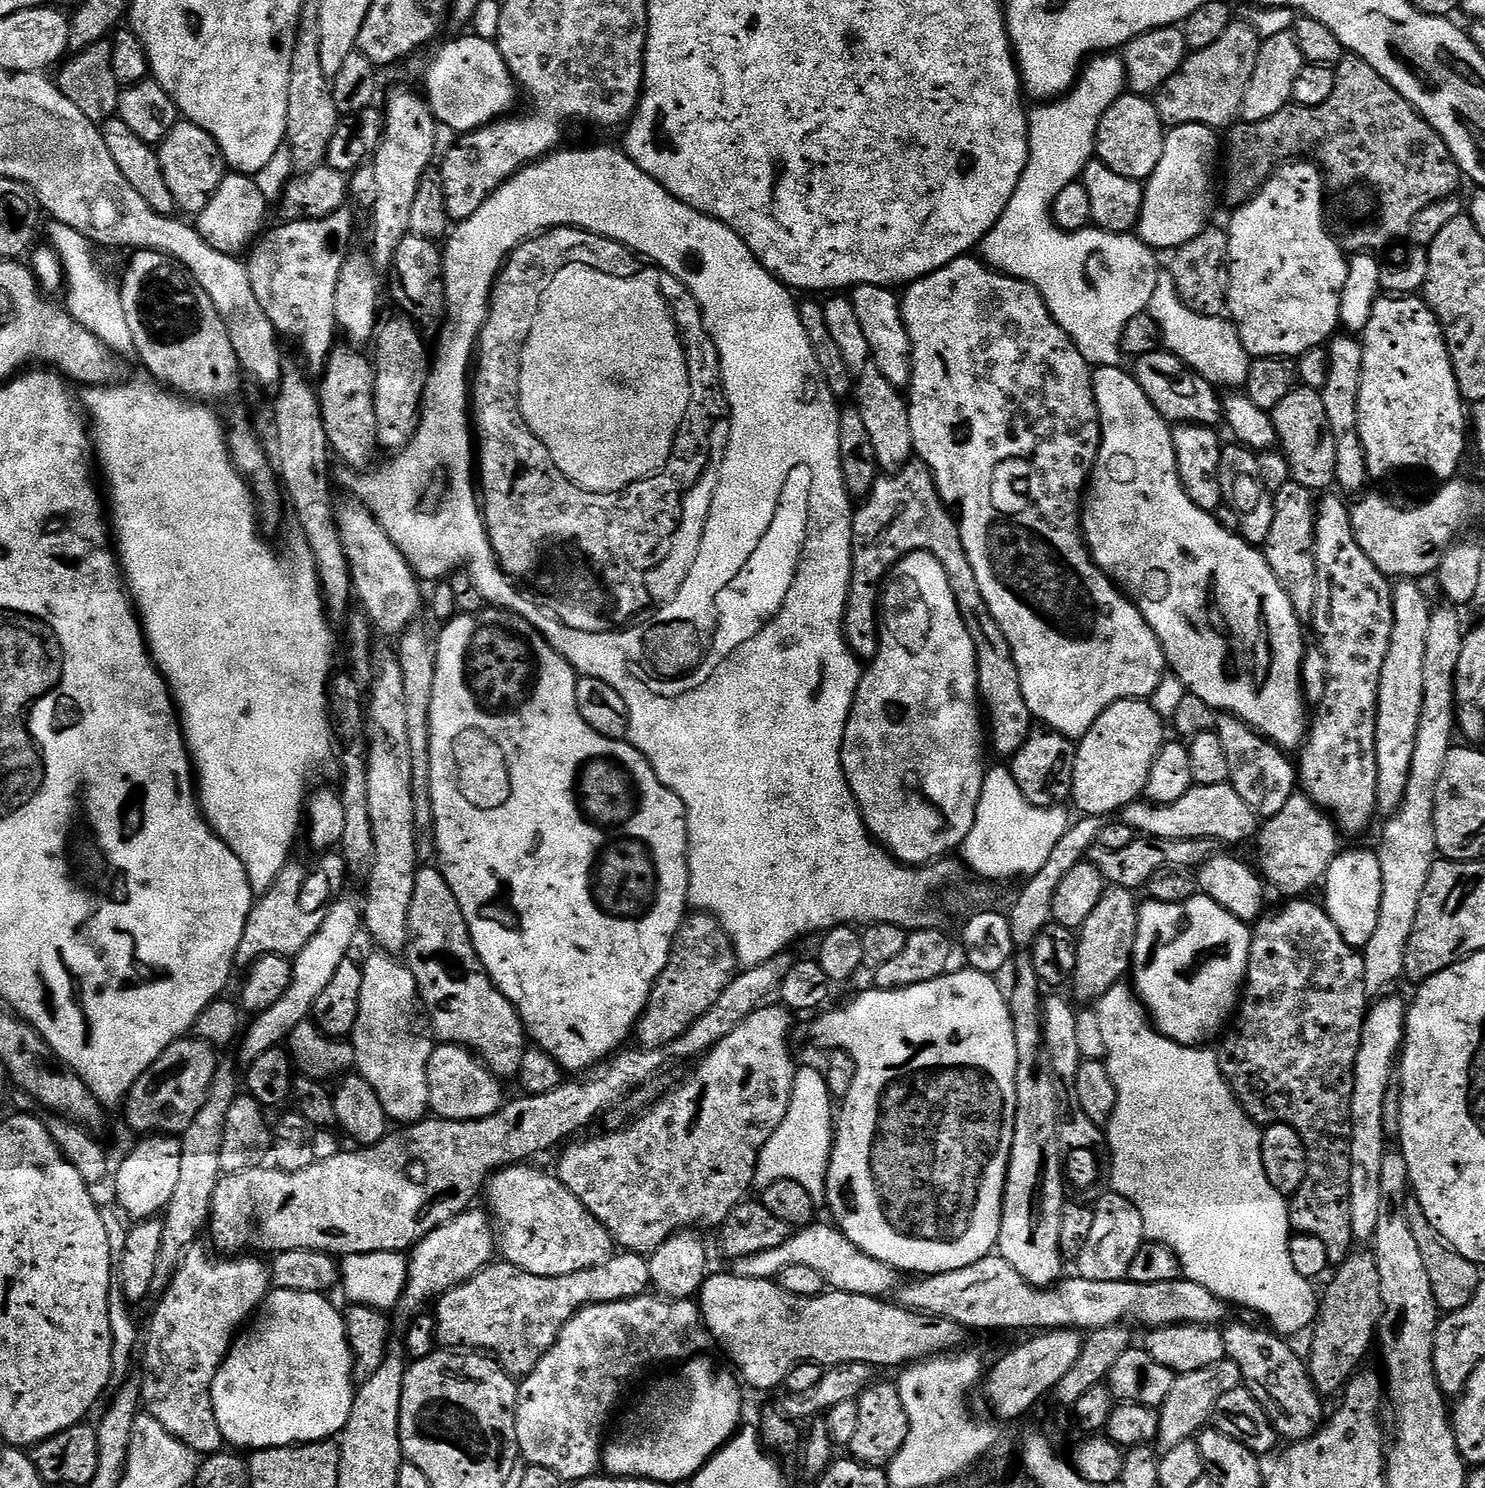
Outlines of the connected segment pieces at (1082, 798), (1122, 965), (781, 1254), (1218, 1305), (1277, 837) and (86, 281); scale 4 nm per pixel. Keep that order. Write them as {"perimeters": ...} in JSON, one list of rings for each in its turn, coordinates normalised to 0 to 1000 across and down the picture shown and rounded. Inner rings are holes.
{"perimeters":[[[[772,470],[756,470],[750,472],[734,488],[734,491],[727,495],[725,500],[725,514],[723,515],[723,526],[722,526],[721,540],[725,540],[725,546],[731,548],[748,549],[748,546],[756,546],[760,540],[764,540],[770,535],[770,529],[774,520],[774,515],[777,515],[778,508],[785,499],[785,482],[780,481],[776,476]]],[[[746,594],[742,603],[737,609],[737,612],[726,624],[726,647],[721,659],[721,665],[723,667],[721,669],[730,674],[728,675],[735,675],[740,672],[743,667],[747,667],[751,661],[755,661],[760,655],[768,614],[765,602],[766,600],[762,597]]],[[[547,821],[543,825],[538,826],[531,833],[527,835],[527,837],[506,841],[504,844],[498,844],[492,847],[492,857],[522,861],[527,856],[527,853],[529,853],[529,851],[546,851],[551,853],[551,856],[554,856],[556,864],[564,868],[595,872],[599,870],[597,868],[601,865],[604,865],[604,853],[600,852],[597,848],[591,848],[591,845],[586,845],[586,843],[575,837],[575,835],[572,835],[572,832],[570,832],[570,829],[560,822],[552,822]]],[[[669,843],[656,848],[656,851],[648,851],[648,853],[633,855],[630,858],[617,859],[615,863],[605,866],[605,876],[607,879],[614,879],[617,882],[629,883],[634,886],[640,886],[640,888],[645,888],[650,894],[661,892],[665,895],[684,895],[686,892],[698,892],[695,894],[710,894],[712,892],[723,892],[725,894],[735,894],[736,892],[746,892],[748,890],[762,888],[763,890],[771,890],[771,893],[785,892],[787,890],[813,890],[821,890],[824,884],[825,874],[821,874],[812,864],[807,864],[804,862],[798,860],[789,860],[780,862],[777,864],[769,864],[763,860],[754,860],[753,862],[734,862],[734,859],[729,859],[727,856],[714,860],[713,862],[704,865],[697,866],[692,863],[677,848],[675,844]]],[[[873,534],[855,551],[848,554],[845,563],[848,575],[847,585],[855,597],[860,597],[865,603],[878,603],[881,599],[892,591],[894,583],[903,572],[903,563],[896,548],[889,544],[881,535]]],[[[35,149],[33,151],[32,163],[36,169],[40,171],[43,179],[46,210],[56,220],[61,222],[61,224],[63,224],[71,233],[75,234],[76,237],[88,237],[90,233],[88,219],[85,217],[85,211],[82,208],[80,193],[73,189],[72,184],[67,181],[67,176],[62,173],[62,169],[63,169],[62,162],[53,157],[53,155],[47,155],[47,152],[44,151]]]]}

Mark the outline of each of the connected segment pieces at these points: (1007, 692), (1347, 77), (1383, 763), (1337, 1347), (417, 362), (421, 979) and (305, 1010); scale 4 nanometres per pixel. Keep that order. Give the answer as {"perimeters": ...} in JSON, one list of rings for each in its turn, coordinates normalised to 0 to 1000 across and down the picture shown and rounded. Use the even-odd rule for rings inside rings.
{"perimeters":[[[[615,308],[609,315],[605,316],[601,320],[593,319],[586,329],[586,332],[581,334],[580,339],[582,339],[580,341],[578,339],[574,345],[574,390],[571,397],[571,407],[568,411],[568,428],[571,430],[572,436],[580,445],[586,445],[589,443],[593,433],[591,404],[594,398],[591,393],[608,374],[611,374],[614,371],[626,371],[627,374],[632,375],[632,378],[634,378],[637,383],[640,397],[645,405],[645,410],[651,418],[651,423],[653,423],[653,429],[657,435],[659,468],[664,479],[667,502],[669,500],[671,507],[677,509],[684,508],[696,491],[696,482],[694,474],[691,474],[691,469],[688,469],[688,458],[686,456],[686,448],[683,445],[680,431],[677,431],[675,421],[672,421],[669,413],[667,413],[667,407],[664,407],[664,402],[661,402],[661,397],[659,397],[659,388],[656,386],[656,380],[653,380],[653,375],[651,375],[651,367],[648,367],[648,359],[644,347],[633,334],[628,317],[619,308]]],[[[906,36],[902,43],[899,44],[899,47],[898,63],[896,63],[896,66],[893,66],[893,69],[890,69],[890,71],[877,71],[876,70],[869,69],[867,70],[863,74],[861,74],[861,77],[858,77],[850,82],[844,82],[844,83],[832,82],[826,87],[827,95],[825,97],[824,95],[823,97],[824,134],[828,137],[828,140],[832,141],[836,139],[840,134],[846,132],[846,130],[863,110],[867,110],[873,106],[880,106],[888,111],[891,118],[893,127],[893,142],[896,146],[896,155],[900,159],[900,164],[908,171],[930,171],[929,169],[933,169],[934,167],[939,166],[948,155],[952,155],[955,144],[958,144],[958,141],[960,141],[962,138],[969,134],[980,132],[981,131],[980,128],[983,126],[985,116],[982,109],[976,103],[974,95],[968,90],[968,87],[966,87],[966,85],[963,85],[963,82],[960,82],[959,77],[952,70],[947,69],[947,66],[944,66],[944,63],[941,63],[941,60],[939,60],[939,58],[936,58],[936,55],[933,55],[933,52],[931,52],[931,50],[928,50],[928,47],[925,47],[925,44],[923,44],[923,42],[910,36]]],[[[943,390],[937,396],[939,407],[939,423],[936,426],[936,437],[931,445],[931,456],[928,458],[928,474],[927,475],[927,506],[928,507],[927,544],[939,544],[947,534],[947,523],[949,520],[949,511],[952,510],[952,499],[955,496],[955,483],[958,481],[958,455],[960,443],[960,428],[963,424],[963,413],[965,407],[952,390]]],[[[911,841],[899,853],[900,858],[890,868],[888,876],[888,886],[883,893],[884,907],[879,909],[879,919],[884,931],[890,939],[895,940],[903,935],[916,919],[919,911],[925,906],[930,887],[932,886],[931,867],[928,860],[928,851],[923,841]]],[[[266,212],[262,215],[257,214],[252,225],[252,278],[255,281],[255,300],[258,303],[259,301],[261,305],[269,304],[279,294],[283,286],[283,271],[286,269],[290,249],[290,237],[286,235],[286,229],[274,212]]],[[[286,582],[281,585],[279,601],[276,606],[275,626],[276,628],[273,638],[273,647],[280,658],[283,673],[293,698],[297,702],[306,702],[315,705],[322,710],[335,724],[349,724],[354,704],[353,688],[350,685],[347,677],[341,671],[341,668],[336,667],[327,655],[319,638],[319,633],[316,630],[315,620],[311,614],[311,609],[308,609],[308,603],[306,598],[303,598],[296,583]]],[[[227,604],[222,610],[221,616],[218,618],[214,628],[197,645],[197,659],[193,668],[185,676],[182,676],[182,679],[174,681],[168,691],[166,689],[160,702],[162,716],[170,715],[172,712],[176,711],[176,708],[179,708],[179,706],[189,704],[198,692],[198,690],[210,683],[210,677],[211,673],[214,673],[214,668],[220,665],[220,662],[222,660],[222,657],[225,657],[228,649],[230,649],[230,647],[235,644],[236,640],[234,639],[236,638],[240,628],[244,626],[244,610],[240,606],[239,608],[237,605],[232,604]]]]}

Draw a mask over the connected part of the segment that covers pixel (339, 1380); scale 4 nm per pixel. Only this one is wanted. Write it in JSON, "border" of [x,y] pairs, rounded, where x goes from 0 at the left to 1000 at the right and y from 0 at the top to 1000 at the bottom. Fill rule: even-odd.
{"border":[[[189,866],[181,868],[180,874],[178,874],[172,886],[169,888],[169,890],[170,889],[170,893],[168,893],[168,890],[166,894],[162,894],[160,897],[156,906],[154,909],[154,912],[151,913],[148,920],[145,921],[144,931],[143,932],[144,950],[147,953],[147,958],[149,961],[151,967],[154,971],[160,970],[160,972],[156,972],[160,974],[167,973],[166,974],[195,973],[200,970],[221,969],[228,966],[229,963],[231,962],[233,956],[236,953],[236,948],[238,945],[241,931],[237,924],[237,905],[234,904],[234,892],[232,890],[230,880],[226,880],[221,873],[220,870],[214,868],[199,868]]]}

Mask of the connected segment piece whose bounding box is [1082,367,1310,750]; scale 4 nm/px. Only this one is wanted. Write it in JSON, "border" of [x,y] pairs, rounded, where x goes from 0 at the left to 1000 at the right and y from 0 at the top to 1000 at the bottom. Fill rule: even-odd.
{"border":[[[756,247],[739,247],[735,251],[735,261],[738,263],[738,272],[741,276],[741,302],[738,306],[738,313],[735,314],[734,327],[731,331],[732,335],[729,339],[729,357],[730,364],[733,366],[733,371],[737,378],[746,386],[747,390],[765,407],[769,415],[772,415],[774,423],[777,423],[782,434],[789,454],[796,456],[798,463],[802,467],[809,469],[809,472],[819,476],[820,479],[826,479],[828,481],[832,481],[836,485],[839,485],[845,492],[856,497],[860,503],[863,504],[875,503],[882,489],[882,476],[881,478],[880,474],[881,474],[879,472],[878,464],[875,463],[875,446],[878,444],[879,438],[878,425],[875,423],[877,422],[877,418],[871,413],[871,407],[869,407],[869,402],[866,402],[866,397],[863,397],[861,388],[858,388],[858,383],[855,383],[851,370],[845,366],[840,366],[833,358],[823,356],[823,353],[820,353],[817,345],[807,343],[807,340],[801,337],[793,321],[789,288],[787,283],[780,278],[774,267],[772,267],[764,252],[762,249],[757,249]]]}

